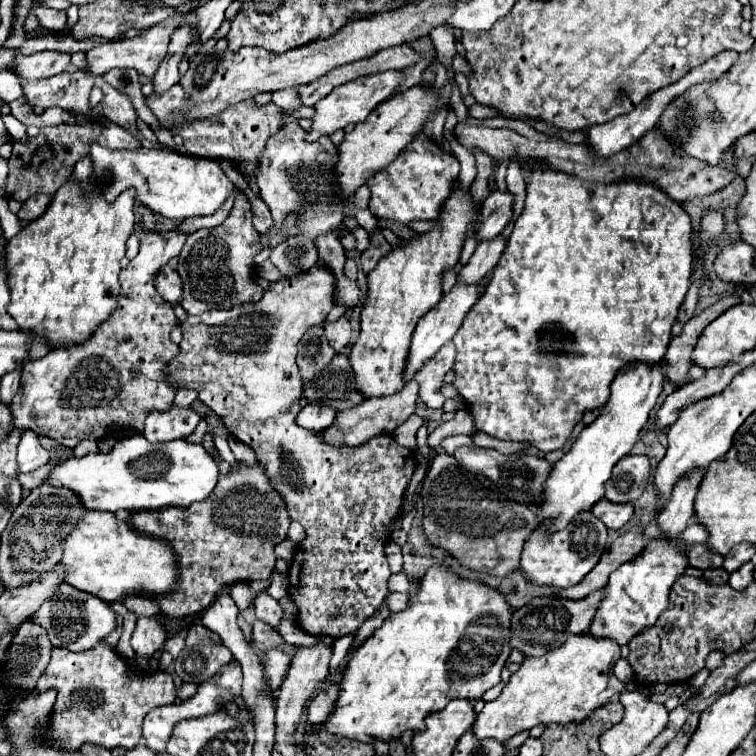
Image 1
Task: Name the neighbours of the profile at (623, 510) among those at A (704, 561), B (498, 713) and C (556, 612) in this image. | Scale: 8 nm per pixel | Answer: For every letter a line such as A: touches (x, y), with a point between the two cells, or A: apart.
A: apart
B: apart
C: apart

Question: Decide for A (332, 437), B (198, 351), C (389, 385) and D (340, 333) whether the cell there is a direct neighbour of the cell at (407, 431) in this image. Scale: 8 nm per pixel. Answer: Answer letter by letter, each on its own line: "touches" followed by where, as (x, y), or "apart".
A: touches (401, 424)
B: touches (401, 445)
C: apart
D: apart

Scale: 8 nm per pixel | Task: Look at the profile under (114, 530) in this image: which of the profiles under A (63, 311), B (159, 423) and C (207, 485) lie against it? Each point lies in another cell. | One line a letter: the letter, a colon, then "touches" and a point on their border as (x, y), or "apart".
A: apart
B: apart
C: touches (100, 510)

